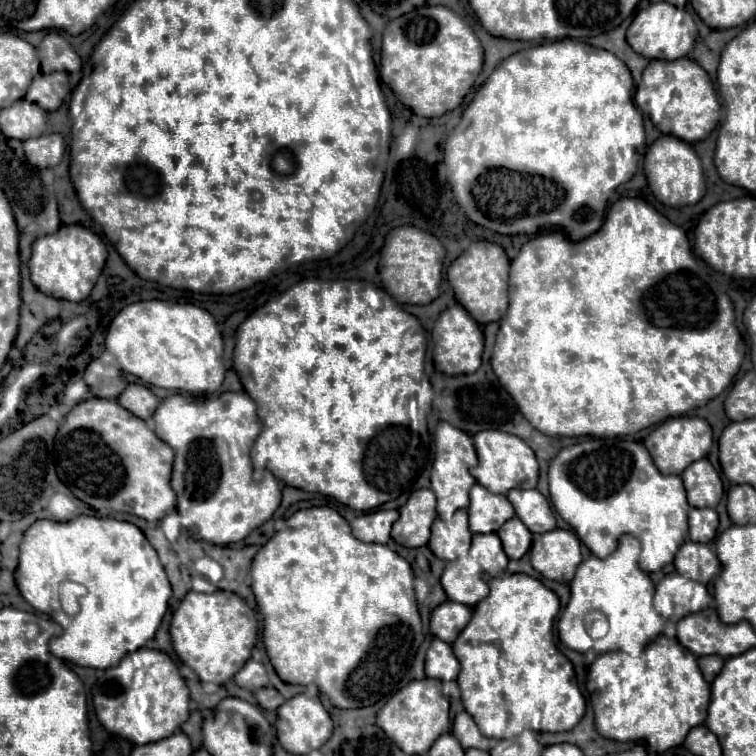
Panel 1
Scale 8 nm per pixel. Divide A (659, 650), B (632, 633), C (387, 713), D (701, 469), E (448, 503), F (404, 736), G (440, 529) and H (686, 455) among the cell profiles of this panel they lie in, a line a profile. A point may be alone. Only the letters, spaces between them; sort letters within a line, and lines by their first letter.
A
B
C F
D
E
G
H

